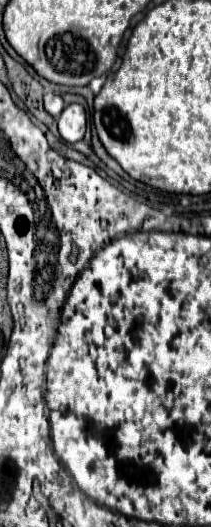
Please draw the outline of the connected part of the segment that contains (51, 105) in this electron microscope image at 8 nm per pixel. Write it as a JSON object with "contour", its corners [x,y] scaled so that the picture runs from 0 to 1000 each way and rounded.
{"contour":[[[213,176],[204,188],[213,188],[213,211],[232,218],[251,218],[251,222],[280,222],[289,211],[299,211],[299,203],[308,203],[299,188],[270,176]]]}

